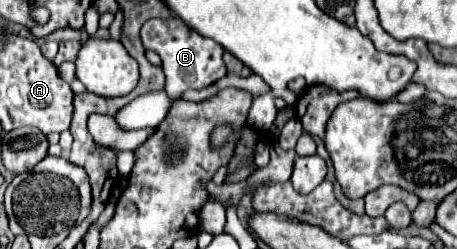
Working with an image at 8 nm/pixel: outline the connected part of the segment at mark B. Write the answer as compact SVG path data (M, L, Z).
M152 18L142 26L140 38L146 50L154 50L162 58L162 70L166 76L164 90L172 100L180 98L186 90L210 86L226 74L226 66L222 62L222 46L196 34L180 18Z

